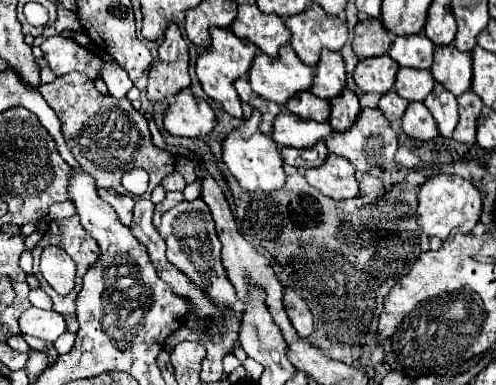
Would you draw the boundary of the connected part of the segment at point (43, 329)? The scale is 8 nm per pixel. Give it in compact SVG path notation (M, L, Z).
M29 308L21 314L19 326L22 335L35 336L45 342L45 352L49 356L47 366L55 364L59 352L55 350L55 340L65 332L65 320L53 310L39 310L39 308Z

